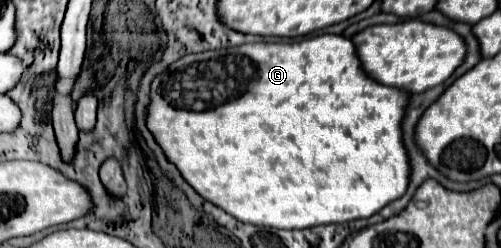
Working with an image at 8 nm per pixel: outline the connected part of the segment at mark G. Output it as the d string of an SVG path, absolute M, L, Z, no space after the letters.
M321 34L293 44L259 42L259 44L243 44L233 48L185 54L183 58L175 60L169 66L167 76L161 84L155 84L155 80L151 82L145 124L153 134L155 142L165 152L167 160L177 166L185 182L201 198L205 198L207 202L219 206L233 218L247 224L269 226L279 230L303 230L321 224L341 224L349 220L369 218L377 214L383 206L405 194L407 178L409 178L409 158L405 158L405 148L401 142L401 118L405 114L407 100L409 96L405 96L405 92L393 92L393 88L381 88L381 84L373 84L373 80L365 80L361 72L357 72L357 60L353 60L353 44L349 44L349 38L337 34Z

